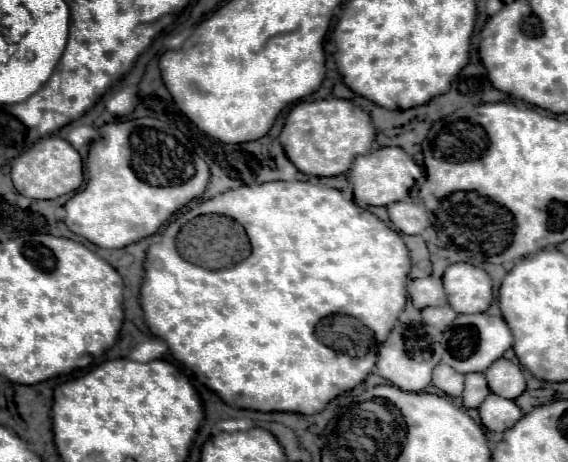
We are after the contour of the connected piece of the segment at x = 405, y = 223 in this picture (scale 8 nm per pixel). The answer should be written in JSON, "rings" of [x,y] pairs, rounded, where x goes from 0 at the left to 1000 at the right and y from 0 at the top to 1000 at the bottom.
{"rings":[[[694,437],[683,446],[683,468],[697,498],[711,506],[739,506],[746,494],[757,489],[757,472],[746,446],[729,437]]]}

